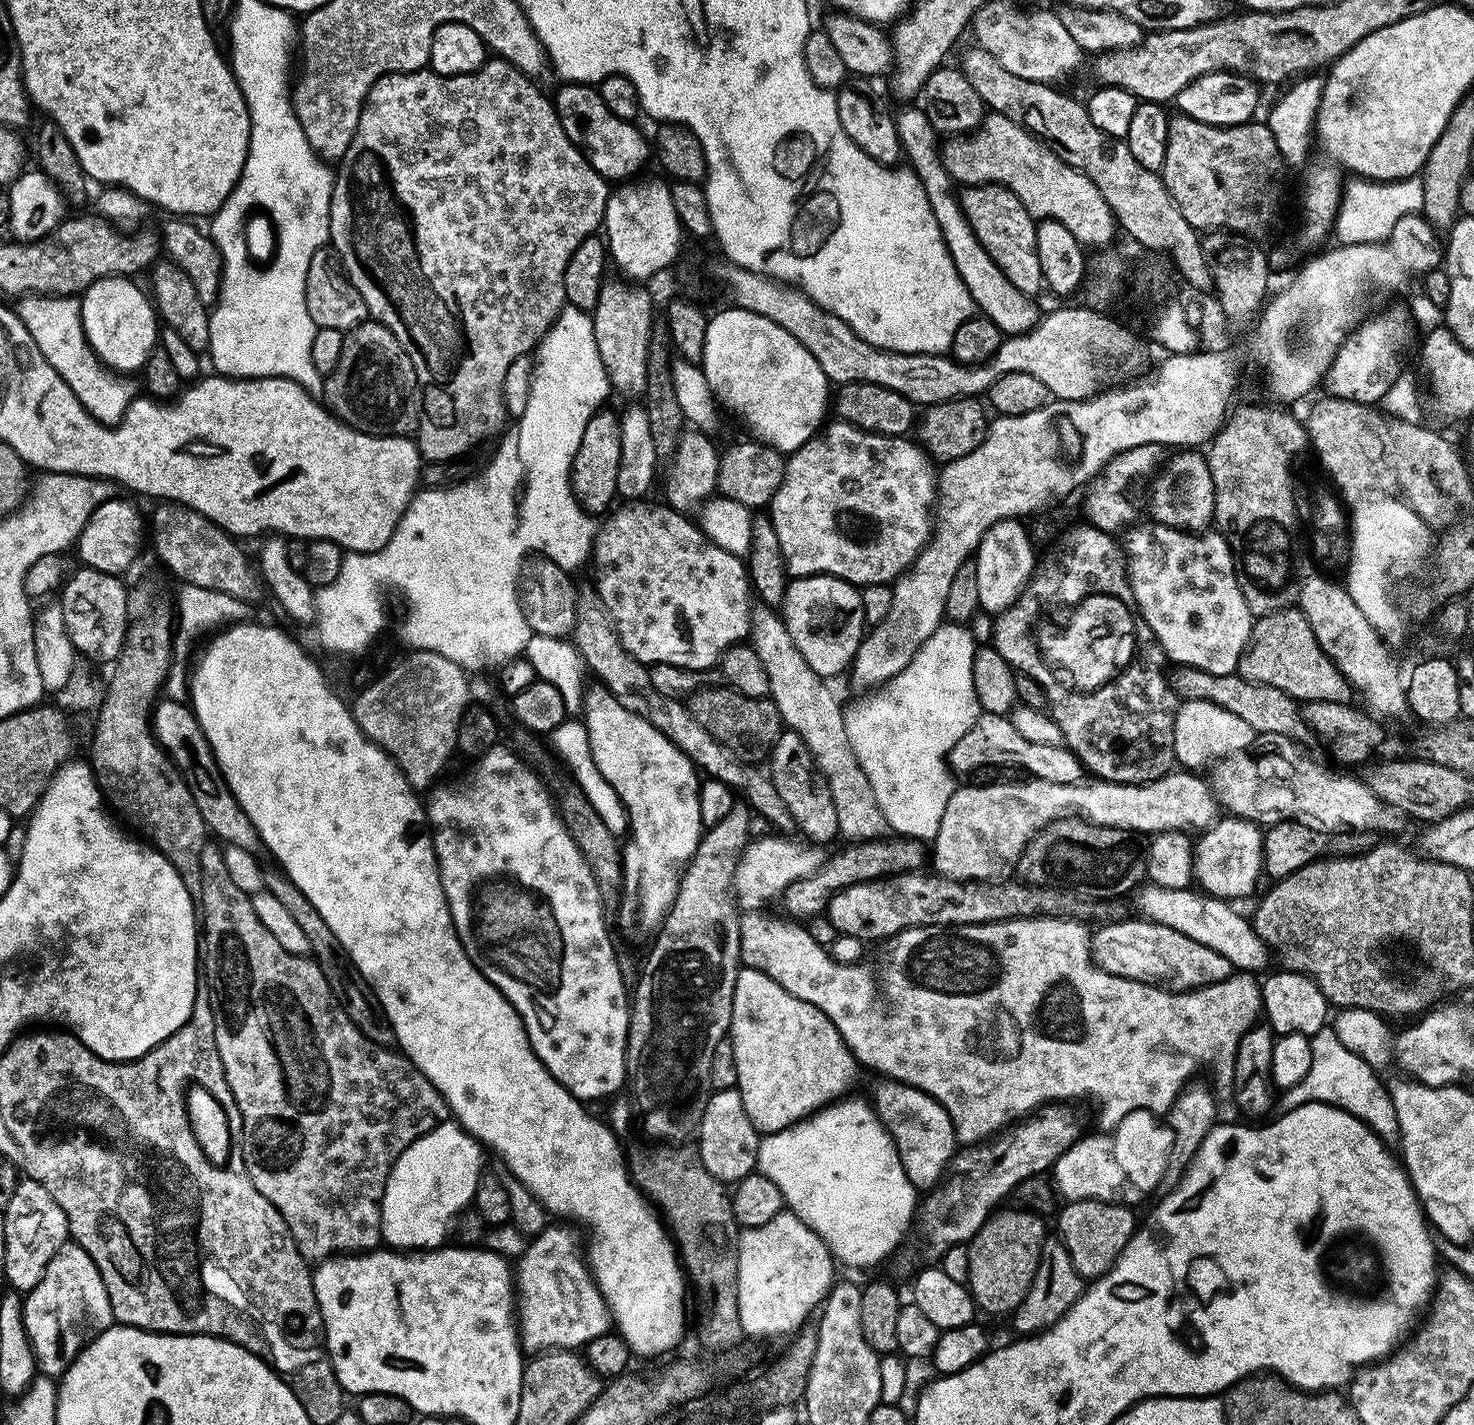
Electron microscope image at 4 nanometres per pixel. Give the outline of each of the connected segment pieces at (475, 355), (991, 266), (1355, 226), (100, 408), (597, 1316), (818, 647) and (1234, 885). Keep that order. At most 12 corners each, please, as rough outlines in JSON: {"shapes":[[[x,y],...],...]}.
{"shapes":[[[392,72],[331,247],[422,393],[506,420],[610,184],[537,81]],[[919,107],[895,121],[950,258],[1005,337],[1042,319],[970,226],[941,137]],[[1356,178],[1334,236],[1343,247],[1385,243],[1419,213],[1421,183]],[[29,294],[20,321],[78,402],[115,426],[131,379],[88,345],[81,301]],[[571,1227],[514,1272],[528,1354],[584,1350],[614,1328]],[[793,579],[782,617],[816,674],[845,675],[866,635],[857,585]],[[1224,818],[1203,833],[1194,880],[1237,902],[1264,871],[1261,825]]]}

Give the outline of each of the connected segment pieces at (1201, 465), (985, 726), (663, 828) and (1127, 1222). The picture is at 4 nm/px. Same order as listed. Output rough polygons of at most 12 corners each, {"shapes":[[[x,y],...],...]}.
{"shapes":[[[1180,450],[1152,484],[1153,517],[1203,533],[1216,519],[1207,455]],[[981,715],[952,751],[953,773],[1021,768],[1079,784],[1086,768],[1064,746],[1038,746],[1008,716]],[[603,686],[582,711],[629,816],[618,909],[663,927],[706,831],[699,769]],[[1068,1204],[1059,1239],[1085,1281],[1106,1275],[1138,1231],[1126,1204]]]}

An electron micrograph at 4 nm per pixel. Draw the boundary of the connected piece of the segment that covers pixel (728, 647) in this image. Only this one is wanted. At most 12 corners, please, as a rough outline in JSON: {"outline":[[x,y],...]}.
{"outline":[[669,506],[617,507],[594,587],[649,666],[751,637],[752,578]]}

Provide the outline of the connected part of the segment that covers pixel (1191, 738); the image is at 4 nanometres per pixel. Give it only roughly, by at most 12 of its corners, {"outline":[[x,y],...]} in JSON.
{"outline":[[1190,700],[1176,714],[1176,758],[1204,770],[1249,751],[1238,714]]}

